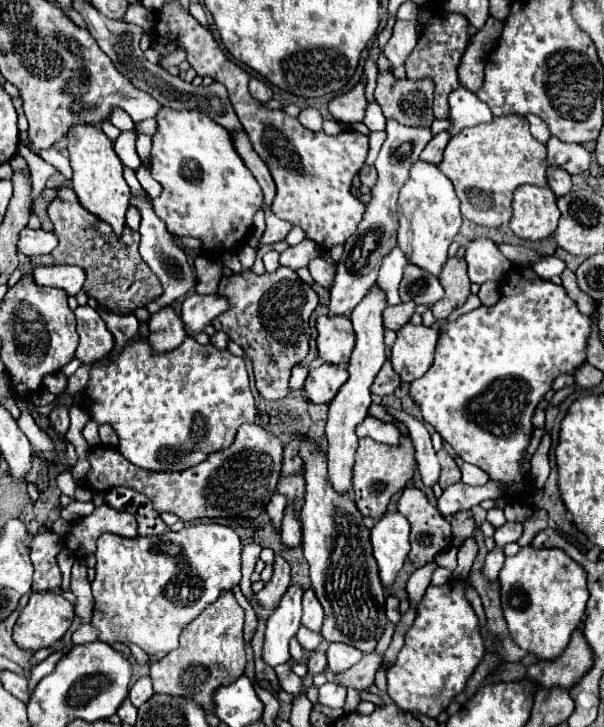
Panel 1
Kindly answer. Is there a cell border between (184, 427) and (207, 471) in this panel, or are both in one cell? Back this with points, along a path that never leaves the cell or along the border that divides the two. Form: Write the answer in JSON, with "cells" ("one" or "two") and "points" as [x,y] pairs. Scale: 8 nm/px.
{"cells":"two","points":[[145,470],[175,472],[197,466],[205,462],[210,454],[229,449],[234,443],[240,426],[245,425]]}

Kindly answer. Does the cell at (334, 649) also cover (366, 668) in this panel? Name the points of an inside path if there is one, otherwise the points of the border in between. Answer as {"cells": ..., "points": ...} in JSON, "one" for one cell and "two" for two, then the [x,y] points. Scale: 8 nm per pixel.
{"cells":"two","points":[[336,673],[345,672],[346,670],[352,668],[352,666],[358,664],[358,662],[360,662],[360,660],[362,659],[363,653]]}

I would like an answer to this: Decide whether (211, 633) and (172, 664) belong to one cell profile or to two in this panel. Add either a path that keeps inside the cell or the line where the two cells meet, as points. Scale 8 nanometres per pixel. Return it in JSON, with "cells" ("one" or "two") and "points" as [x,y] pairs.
{"cells":"one","points":[[192,652]]}

